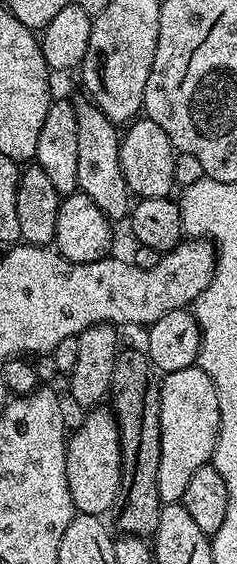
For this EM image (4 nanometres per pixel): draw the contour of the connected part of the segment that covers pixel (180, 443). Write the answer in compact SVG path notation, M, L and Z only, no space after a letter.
M198 366L166 373L159 385L159 417L161 462L157 466L157 490L164 504L177 504L182 501L193 473L212 463L215 454L221 410L213 378Z

